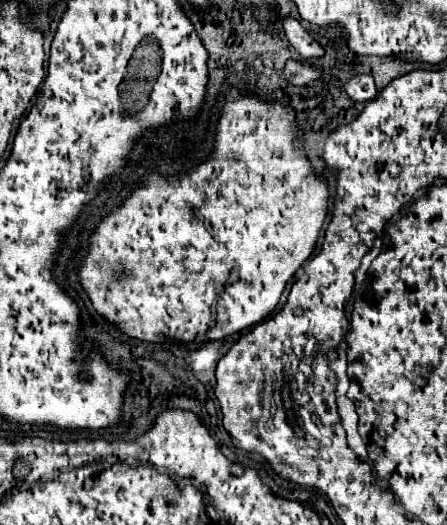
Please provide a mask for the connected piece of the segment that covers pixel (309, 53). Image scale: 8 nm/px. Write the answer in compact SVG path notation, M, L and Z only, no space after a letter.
M292 17L284 19L284 31L286 31L286 37L288 37L290 45L302 57L302 61L312 61L312 59L324 57L326 51L322 49L322 45L296 19L292 19Z

